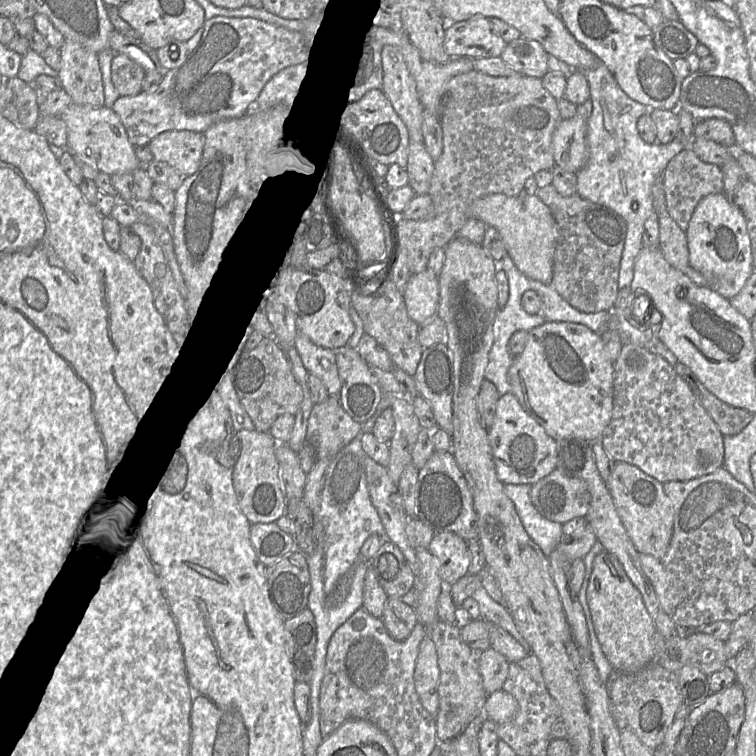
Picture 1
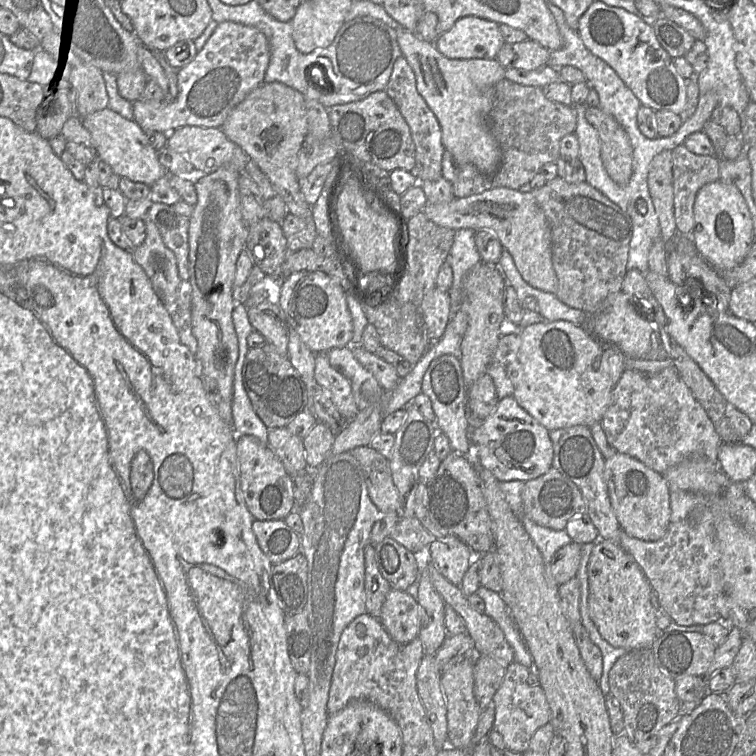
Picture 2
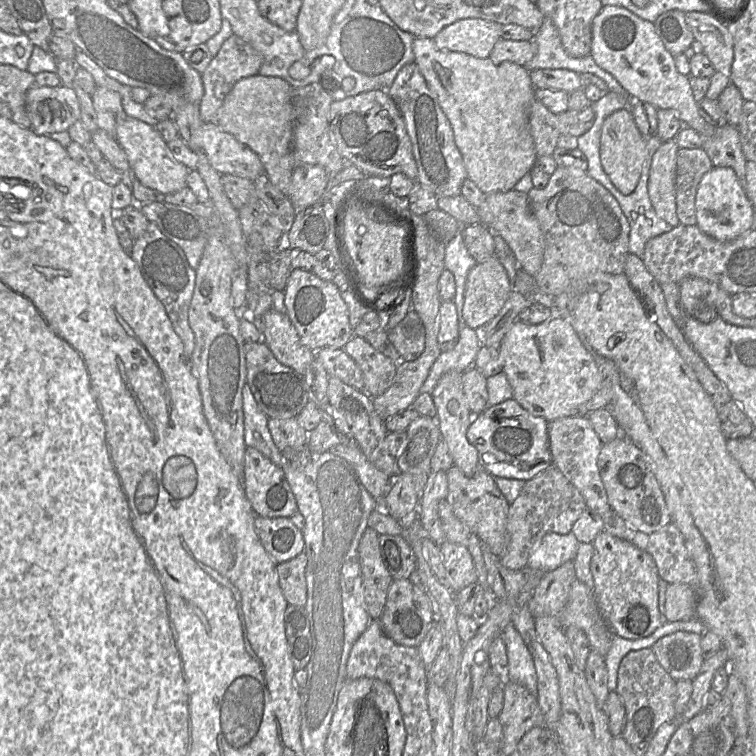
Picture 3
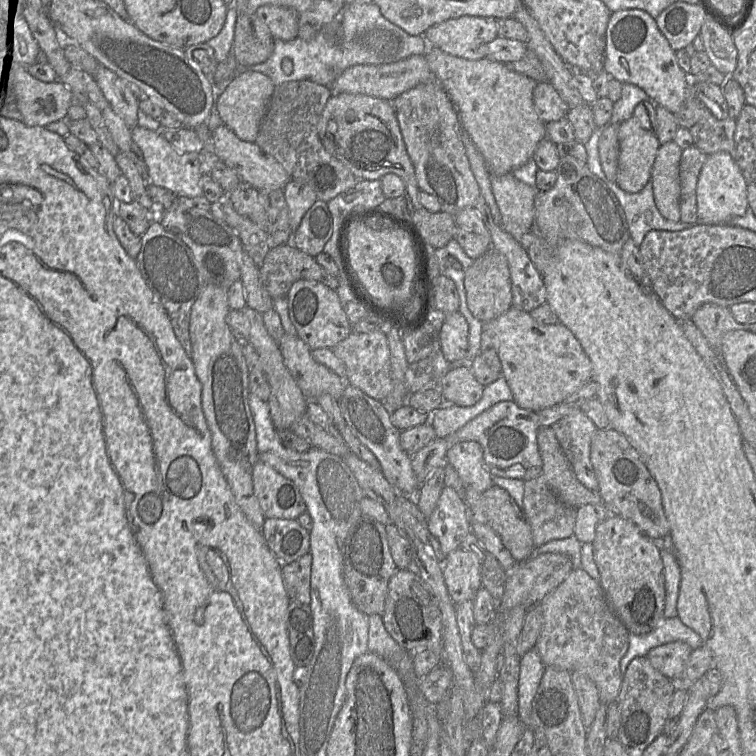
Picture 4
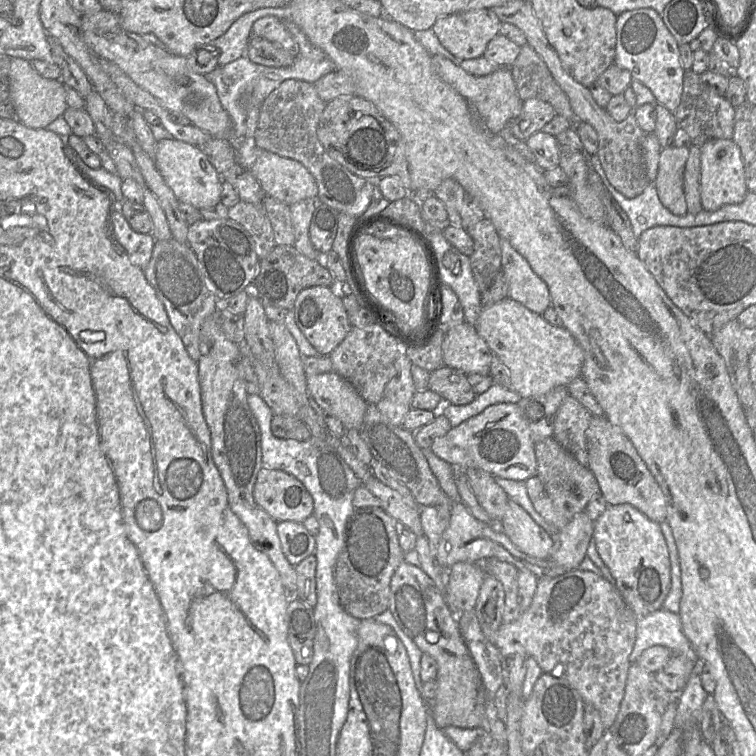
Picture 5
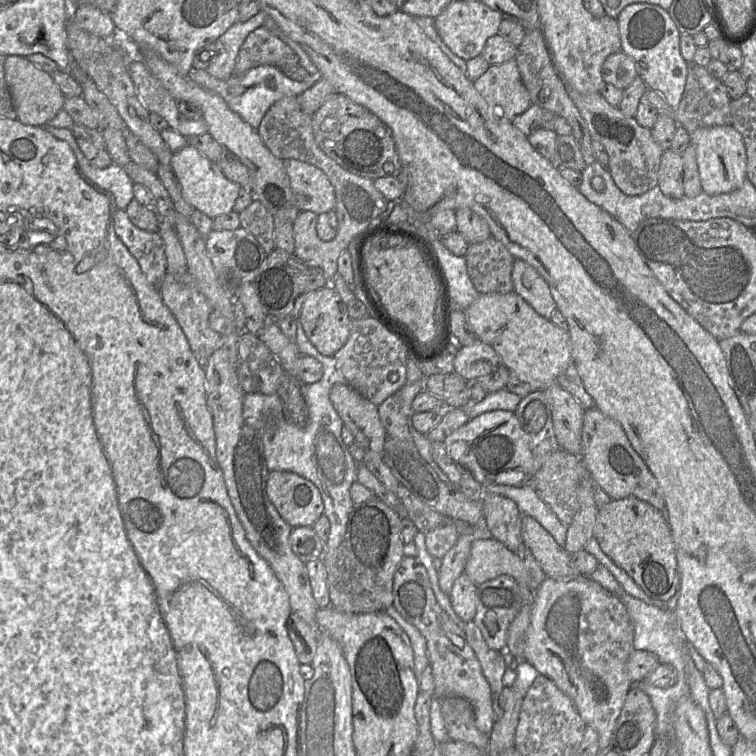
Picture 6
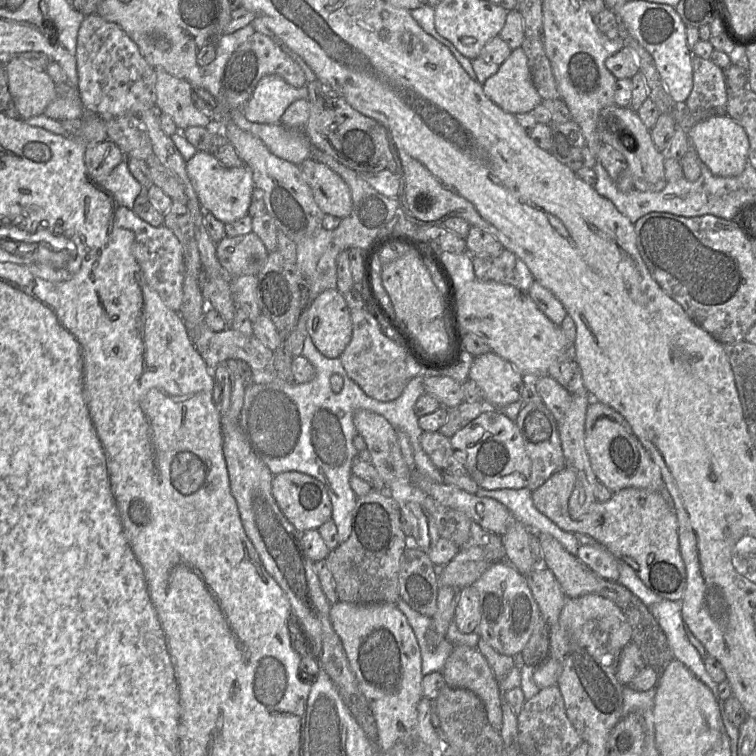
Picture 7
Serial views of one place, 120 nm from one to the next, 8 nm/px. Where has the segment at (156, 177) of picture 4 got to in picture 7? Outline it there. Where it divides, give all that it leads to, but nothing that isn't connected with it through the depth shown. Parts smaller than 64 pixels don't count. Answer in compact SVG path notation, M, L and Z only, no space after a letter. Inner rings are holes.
M197 151L186 162L186 170L204 212L212 213L224 224L237 221L248 215L255 188L252 171L248 166L226 168L211 153Z

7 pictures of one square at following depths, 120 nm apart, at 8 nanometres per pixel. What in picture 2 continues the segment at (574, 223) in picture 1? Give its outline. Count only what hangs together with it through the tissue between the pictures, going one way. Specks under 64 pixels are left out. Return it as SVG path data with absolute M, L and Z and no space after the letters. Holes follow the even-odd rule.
M557 176L540 189L531 189L530 192L550 225L552 262L558 279L556 296L572 308L580 309L586 314L595 313L608 295L622 291L622 284L628 271L626 266L633 232L631 217L586 181L569 183Z

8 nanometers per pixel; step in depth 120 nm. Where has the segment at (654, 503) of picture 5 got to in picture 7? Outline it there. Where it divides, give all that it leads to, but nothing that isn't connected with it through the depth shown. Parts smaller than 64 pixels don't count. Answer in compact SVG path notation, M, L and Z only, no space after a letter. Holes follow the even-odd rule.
M592 400L585 421L585 447L599 482L610 491L634 487L659 491L664 487L659 467L643 447L626 419L612 407Z

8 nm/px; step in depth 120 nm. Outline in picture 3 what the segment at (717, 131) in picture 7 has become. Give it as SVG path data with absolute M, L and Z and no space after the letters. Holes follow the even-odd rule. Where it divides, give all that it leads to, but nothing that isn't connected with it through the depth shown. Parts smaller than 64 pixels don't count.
M713 167L704 174L698 185L695 207L696 225L716 240L731 241L752 229L754 207L735 171L730 167Z

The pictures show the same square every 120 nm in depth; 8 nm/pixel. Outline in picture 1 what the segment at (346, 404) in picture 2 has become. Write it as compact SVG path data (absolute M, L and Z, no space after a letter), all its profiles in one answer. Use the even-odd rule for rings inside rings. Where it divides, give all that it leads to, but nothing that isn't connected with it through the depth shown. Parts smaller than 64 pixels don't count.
M300 332L295 337L294 347L308 373L318 377L331 396L339 397L342 386L336 365L336 351L317 346Z

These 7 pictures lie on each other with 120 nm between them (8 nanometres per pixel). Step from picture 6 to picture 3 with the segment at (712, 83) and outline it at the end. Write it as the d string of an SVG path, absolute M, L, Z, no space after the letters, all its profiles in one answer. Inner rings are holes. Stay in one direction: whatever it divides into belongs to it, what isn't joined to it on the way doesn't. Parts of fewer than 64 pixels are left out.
M737 126L718 127L711 137L703 137L703 150L713 167L732 168L743 188L746 188L746 163Z

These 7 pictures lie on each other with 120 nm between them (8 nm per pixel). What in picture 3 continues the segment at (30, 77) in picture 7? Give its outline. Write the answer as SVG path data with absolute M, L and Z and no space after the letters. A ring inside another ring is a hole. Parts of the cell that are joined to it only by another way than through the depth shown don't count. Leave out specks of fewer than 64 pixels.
M33 85L26 93L26 112L36 135L67 131L80 119L76 93L64 85Z

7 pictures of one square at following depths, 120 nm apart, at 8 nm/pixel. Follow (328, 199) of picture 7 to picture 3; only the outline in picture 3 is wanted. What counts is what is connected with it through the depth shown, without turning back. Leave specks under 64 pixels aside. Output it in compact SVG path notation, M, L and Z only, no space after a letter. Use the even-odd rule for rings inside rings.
M215 121L203 123L191 136L188 146L195 152L204 152L211 166L220 174L231 174L254 181L264 173L259 156L231 134L223 131Z

